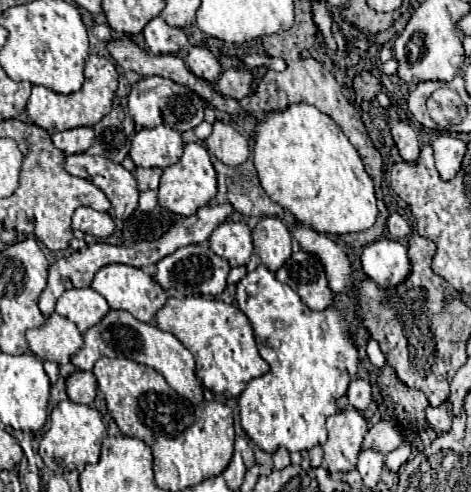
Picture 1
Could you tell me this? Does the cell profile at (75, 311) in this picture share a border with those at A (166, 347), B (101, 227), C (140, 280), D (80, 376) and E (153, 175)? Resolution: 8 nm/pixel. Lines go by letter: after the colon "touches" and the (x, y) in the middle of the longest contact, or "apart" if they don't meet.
A: touches (97, 322)
B: apart
C: touches (102, 296)
D: apart
E: apart

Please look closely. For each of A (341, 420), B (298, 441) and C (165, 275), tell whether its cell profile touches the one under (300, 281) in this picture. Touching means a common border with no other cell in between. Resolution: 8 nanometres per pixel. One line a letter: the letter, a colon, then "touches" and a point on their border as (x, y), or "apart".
A: apart
B: touches (298, 295)
C: apart

